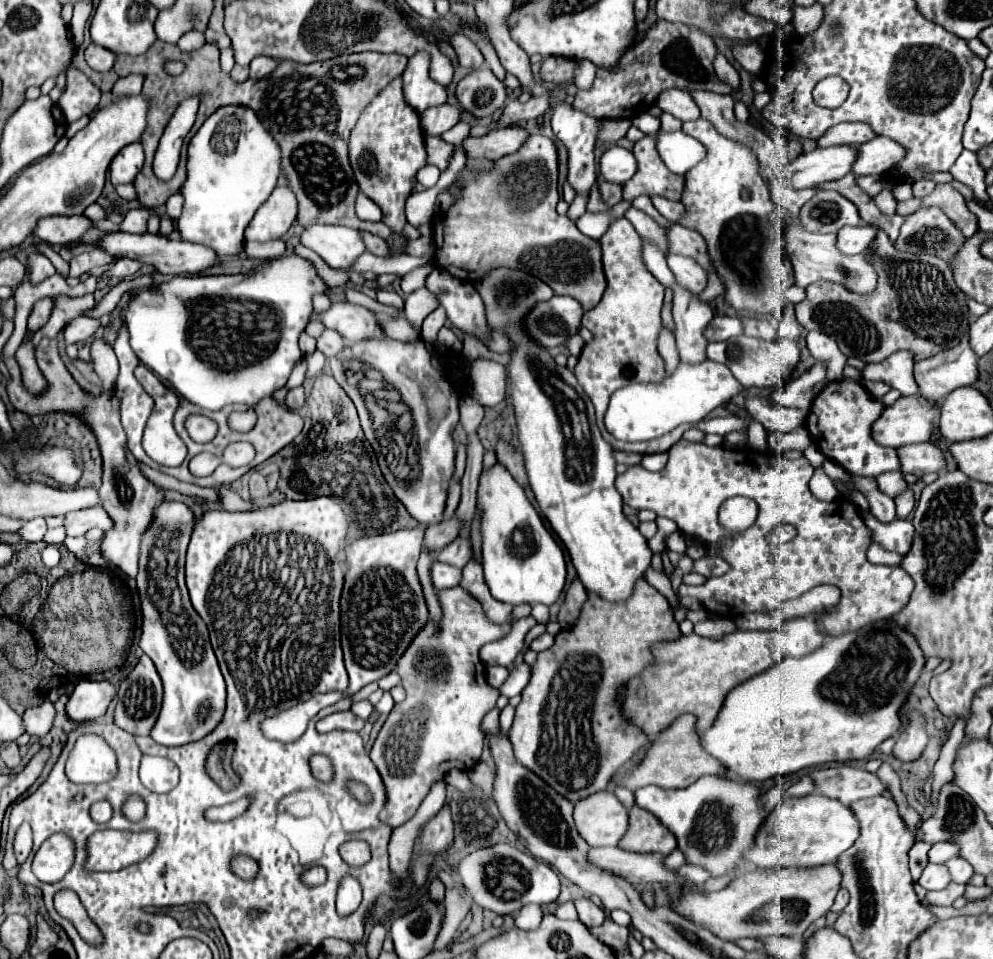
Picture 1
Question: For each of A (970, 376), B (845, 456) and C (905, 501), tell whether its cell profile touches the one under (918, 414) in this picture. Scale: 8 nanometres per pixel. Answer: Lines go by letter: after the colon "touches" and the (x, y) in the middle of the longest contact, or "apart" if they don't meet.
A: touches (928, 399)
B: touches (873, 437)
C: apart

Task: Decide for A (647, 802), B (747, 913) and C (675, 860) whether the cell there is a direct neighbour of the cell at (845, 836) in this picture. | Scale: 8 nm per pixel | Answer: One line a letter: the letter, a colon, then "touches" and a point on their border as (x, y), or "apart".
A: touches (753, 839)
B: touches (794, 866)
C: apart

